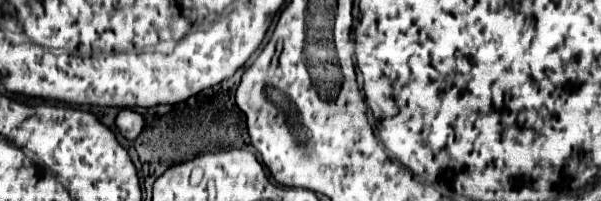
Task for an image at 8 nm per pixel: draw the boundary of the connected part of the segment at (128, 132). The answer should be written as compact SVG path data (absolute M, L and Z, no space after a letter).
M121 109L117 119L115 119L115 125L119 129L119 133L125 137L125 139L135 139L141 129L143 129L143 117L131 109Z

